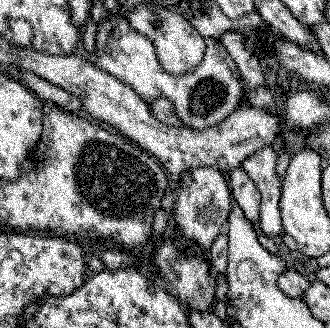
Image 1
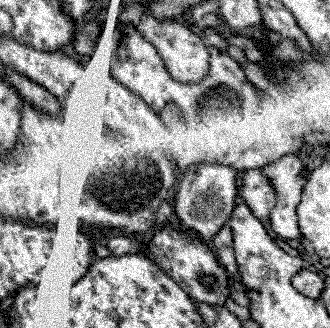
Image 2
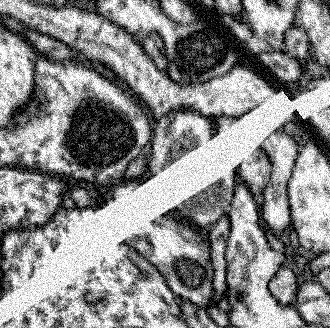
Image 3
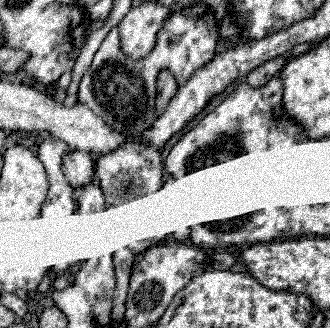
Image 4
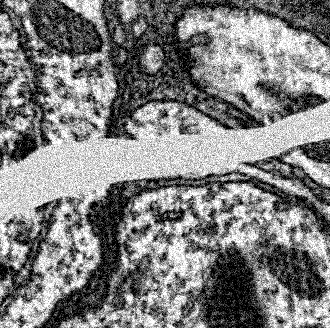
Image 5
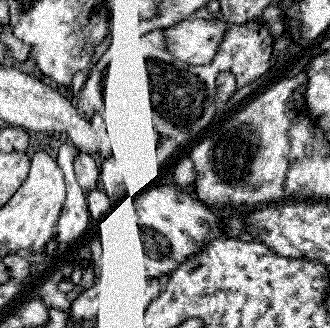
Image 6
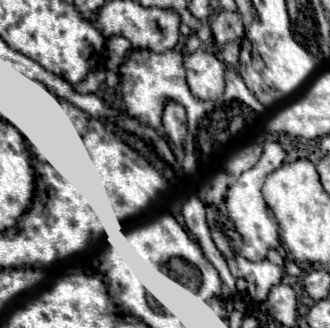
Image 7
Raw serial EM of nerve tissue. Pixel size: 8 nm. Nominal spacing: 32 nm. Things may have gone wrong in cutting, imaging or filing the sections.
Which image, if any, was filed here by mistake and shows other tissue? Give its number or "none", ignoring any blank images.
5

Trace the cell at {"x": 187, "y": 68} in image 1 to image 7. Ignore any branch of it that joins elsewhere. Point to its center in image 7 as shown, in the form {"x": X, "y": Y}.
{"x": 206, "y": 74}

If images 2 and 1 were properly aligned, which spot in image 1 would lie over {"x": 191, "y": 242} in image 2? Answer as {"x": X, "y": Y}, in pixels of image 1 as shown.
{"x": 191, "y": 250}

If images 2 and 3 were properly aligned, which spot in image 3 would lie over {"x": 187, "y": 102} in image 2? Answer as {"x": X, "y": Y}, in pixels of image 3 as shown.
{"x": 173, "y": 39}

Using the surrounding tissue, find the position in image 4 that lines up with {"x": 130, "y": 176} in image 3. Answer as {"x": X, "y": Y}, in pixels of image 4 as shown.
{"x": 184, "y": 241}

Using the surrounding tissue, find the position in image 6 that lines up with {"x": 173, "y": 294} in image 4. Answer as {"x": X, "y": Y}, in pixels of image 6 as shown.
{"x": 184, "y": 252}

